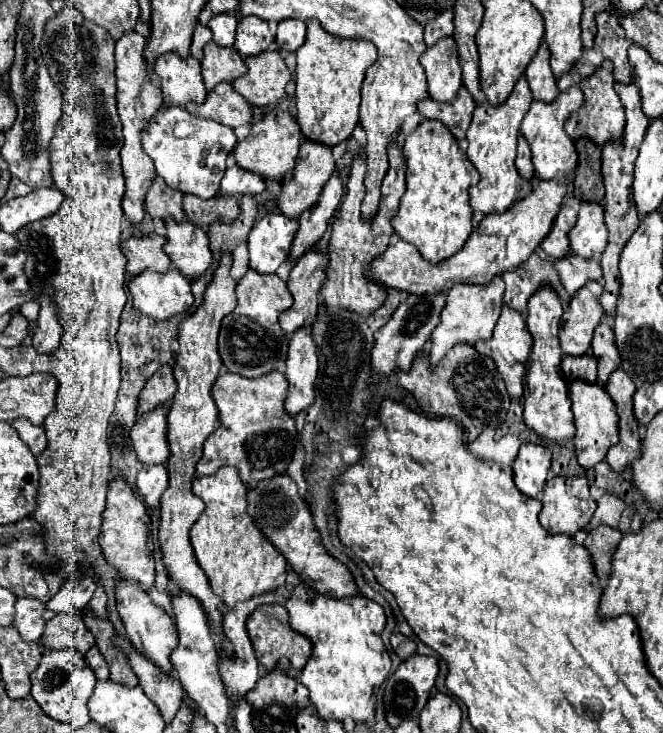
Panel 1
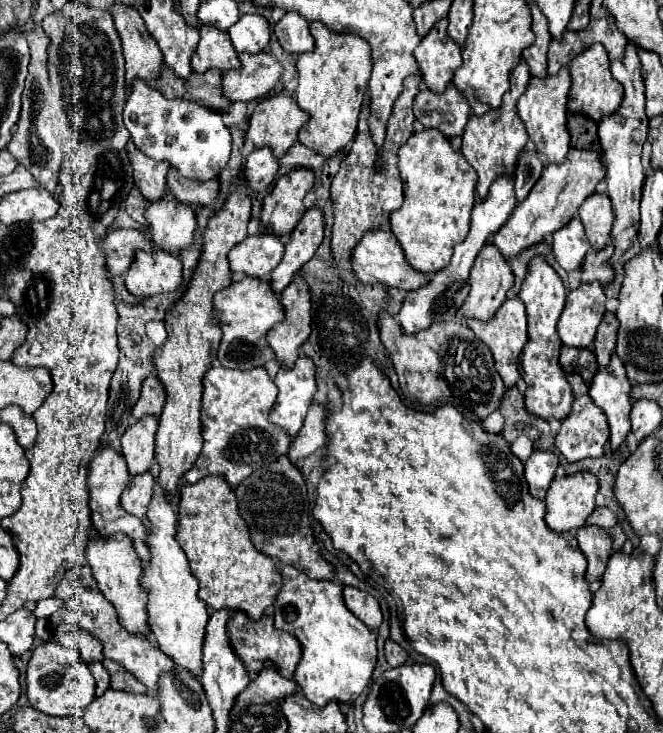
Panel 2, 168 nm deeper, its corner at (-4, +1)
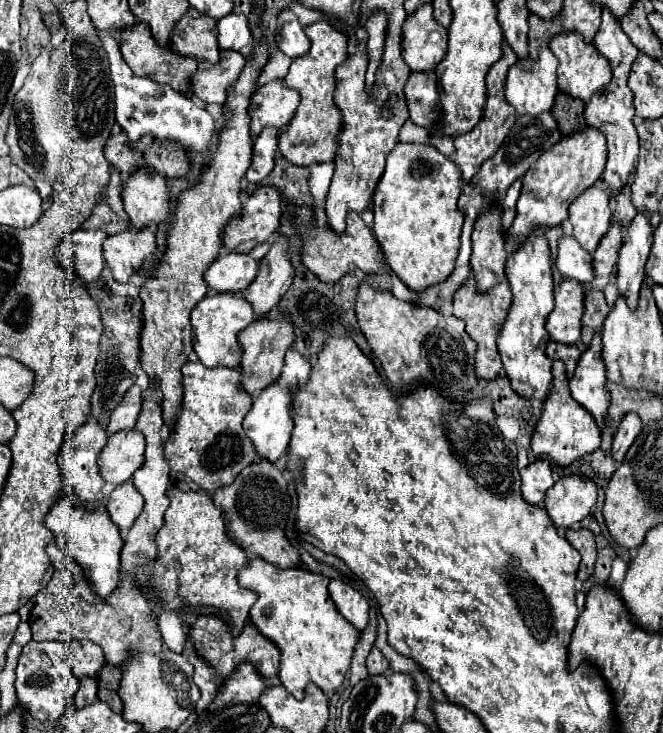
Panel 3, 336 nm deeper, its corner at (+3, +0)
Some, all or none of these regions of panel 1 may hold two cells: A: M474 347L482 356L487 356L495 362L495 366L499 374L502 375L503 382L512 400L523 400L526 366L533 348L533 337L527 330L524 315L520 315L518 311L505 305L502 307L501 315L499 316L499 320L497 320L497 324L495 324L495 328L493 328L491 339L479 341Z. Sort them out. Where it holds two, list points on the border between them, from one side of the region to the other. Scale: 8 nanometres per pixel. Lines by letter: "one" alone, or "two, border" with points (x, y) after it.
A: one

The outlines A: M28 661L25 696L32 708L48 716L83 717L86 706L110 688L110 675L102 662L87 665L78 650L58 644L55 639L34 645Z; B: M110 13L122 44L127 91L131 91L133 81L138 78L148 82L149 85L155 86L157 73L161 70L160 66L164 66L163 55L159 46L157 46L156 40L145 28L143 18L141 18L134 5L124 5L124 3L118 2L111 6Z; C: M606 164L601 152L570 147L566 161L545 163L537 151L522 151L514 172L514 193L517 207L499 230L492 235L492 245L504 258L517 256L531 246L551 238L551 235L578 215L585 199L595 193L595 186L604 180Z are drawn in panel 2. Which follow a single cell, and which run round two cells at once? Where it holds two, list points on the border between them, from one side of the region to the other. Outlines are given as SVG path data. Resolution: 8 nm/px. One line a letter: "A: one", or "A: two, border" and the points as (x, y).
A: two, border (88, 665), (94, 680), (94, 694), (96, 696)
B: one
C: two, border (545, 163), (540, 176), (526, 197), (518, 203)

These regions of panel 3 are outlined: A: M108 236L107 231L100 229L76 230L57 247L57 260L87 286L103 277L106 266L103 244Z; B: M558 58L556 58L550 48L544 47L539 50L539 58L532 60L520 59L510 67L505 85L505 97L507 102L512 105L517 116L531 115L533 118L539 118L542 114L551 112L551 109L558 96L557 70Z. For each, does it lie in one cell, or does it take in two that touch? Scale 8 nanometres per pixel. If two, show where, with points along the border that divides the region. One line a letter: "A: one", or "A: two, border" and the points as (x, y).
A: one
B: one

